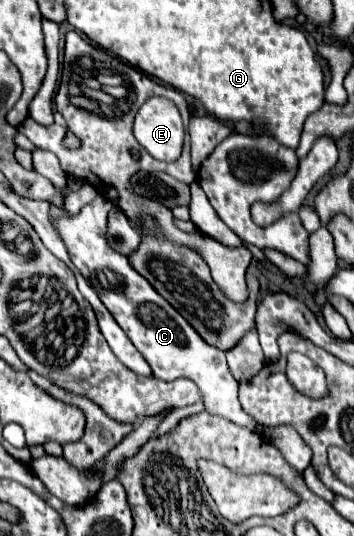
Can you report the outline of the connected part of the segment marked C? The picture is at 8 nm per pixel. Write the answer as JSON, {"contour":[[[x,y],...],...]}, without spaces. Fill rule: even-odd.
{"contour":[[[97,196],[91,204],[87,204],[79,216],[59,216],[53,220],[57,232],[65,240],[69,248],[69,256],[79,272],[87,278],[91,288],[97,292],[105,308],[111,312],[121,330],[131,338],[135,348],[143,354],[147,364],[153,370],[153,376],[163,380],[189,378],[193,380],[205,398],[205,408],[211,414],[223,416],[237,426],[245,426],[257,434],[263,434],[261,424],[257,424],[239,404],[237,398],[237,382],[231,376],[225,354],[217,348],[211,348],[193,326],[163,298],[155,292],[155,288],[131,268],[131,262],[125,256],[119,256],[107,246],[105,230],[107,230],[107,214],[113,208],[109,200]],[[187,362],[187,374],[183,372],[183,364]]]}

